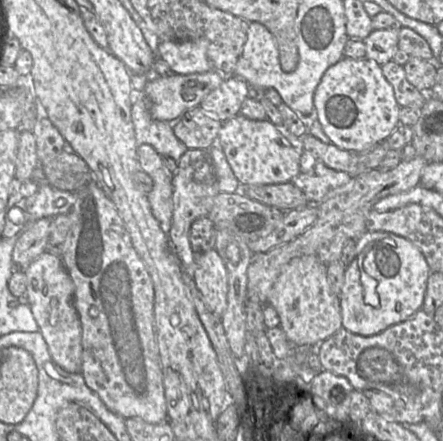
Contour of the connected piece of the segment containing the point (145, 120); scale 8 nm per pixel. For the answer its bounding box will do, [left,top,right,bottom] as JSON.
[131,93,188,161]

